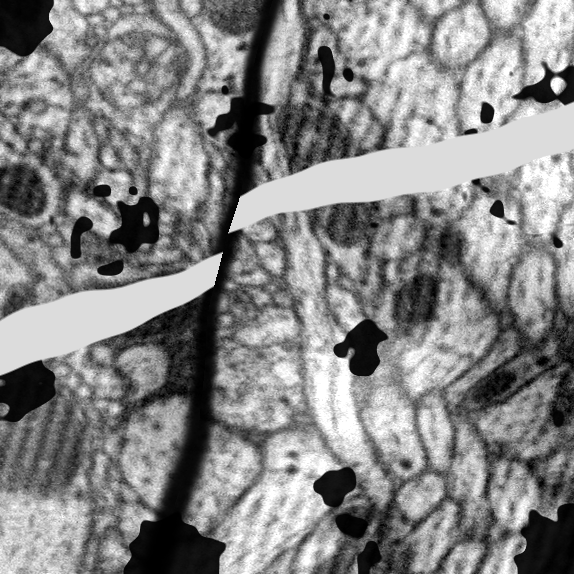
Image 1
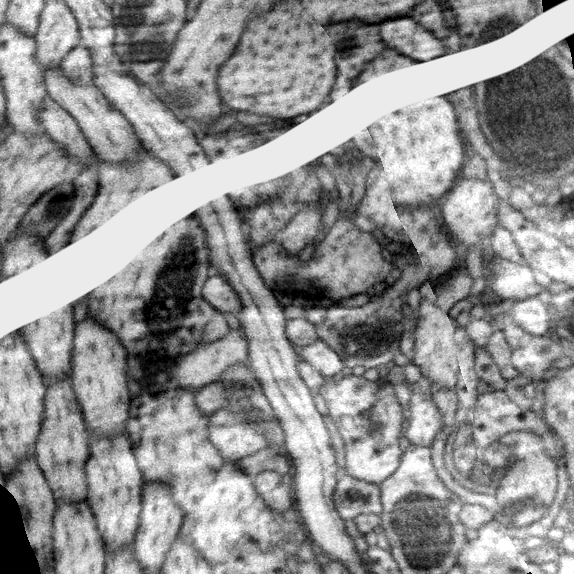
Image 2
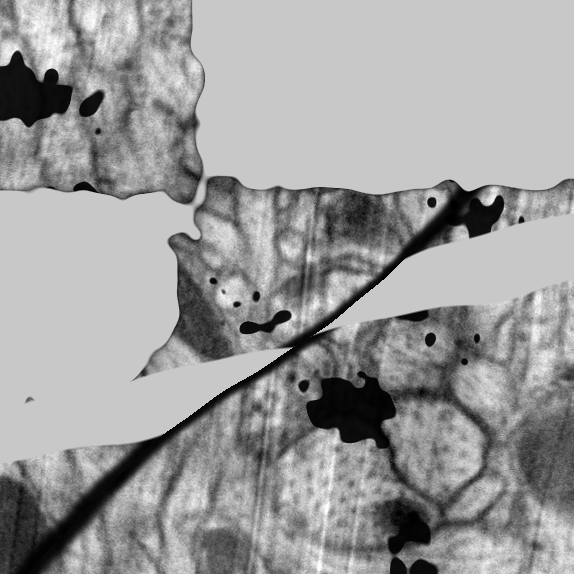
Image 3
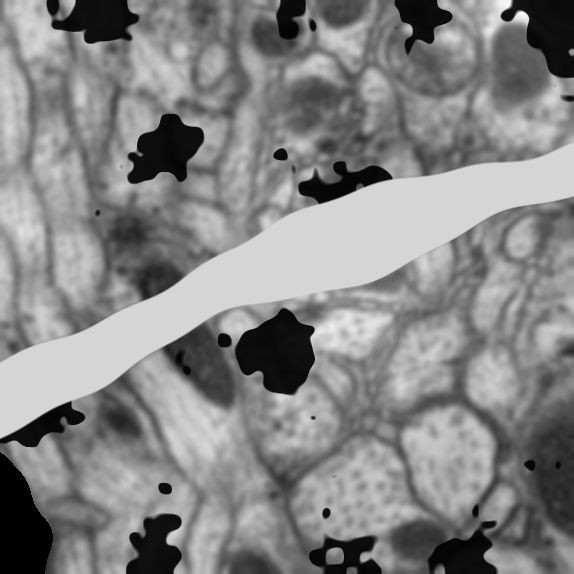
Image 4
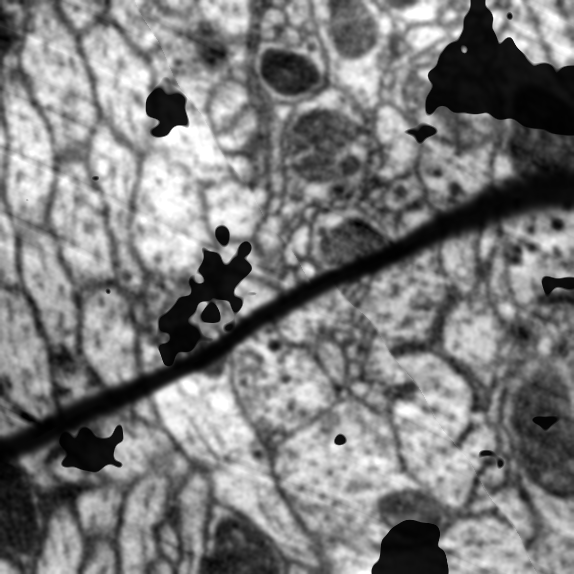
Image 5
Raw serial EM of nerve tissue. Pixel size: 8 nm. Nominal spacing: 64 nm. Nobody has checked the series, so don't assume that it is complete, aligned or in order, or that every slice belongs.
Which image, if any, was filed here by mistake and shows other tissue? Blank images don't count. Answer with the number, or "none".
none

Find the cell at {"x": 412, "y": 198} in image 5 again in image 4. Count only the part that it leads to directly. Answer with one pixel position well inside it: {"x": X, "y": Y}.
{"x": 391, "y": 130}

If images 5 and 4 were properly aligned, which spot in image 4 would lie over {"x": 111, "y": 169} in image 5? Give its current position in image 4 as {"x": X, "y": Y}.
{"x": 88, "y": 122}

